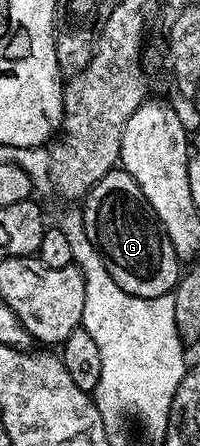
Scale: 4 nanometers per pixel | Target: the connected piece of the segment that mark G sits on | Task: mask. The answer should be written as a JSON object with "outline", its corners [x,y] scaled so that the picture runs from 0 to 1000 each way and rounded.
{"outline":[[[565,379],[530,397],[490,404],[440,430],[410,455],[420,502],[450,540],[500,561],[500,572],[530,585],[530,603],[570,630],[630,657],[685,661],[715,670],[765,670],[795,661],[845,659],[900,632],[910,619],[910,585],[870,567],[870,549],[850,549],[850,531],[820,518],[820,507],[780,491],[770,469],[740,457],[740,444],[690,424],[690,406],[650,397],[610,379]]]}

